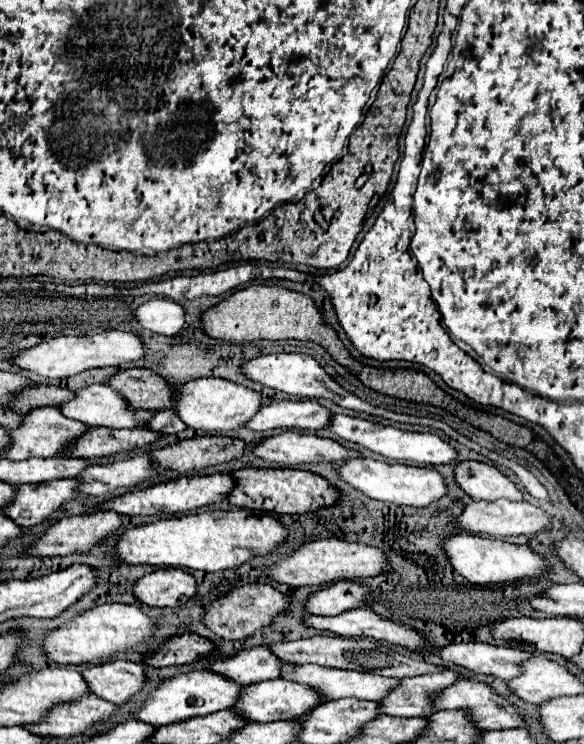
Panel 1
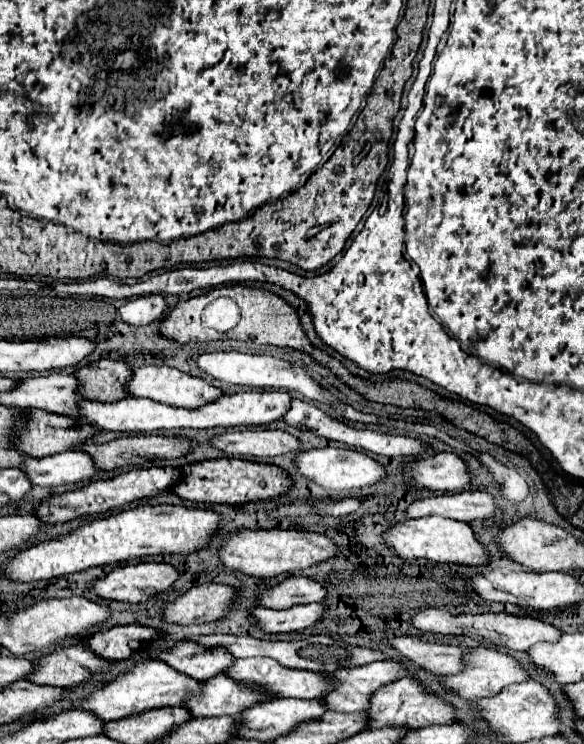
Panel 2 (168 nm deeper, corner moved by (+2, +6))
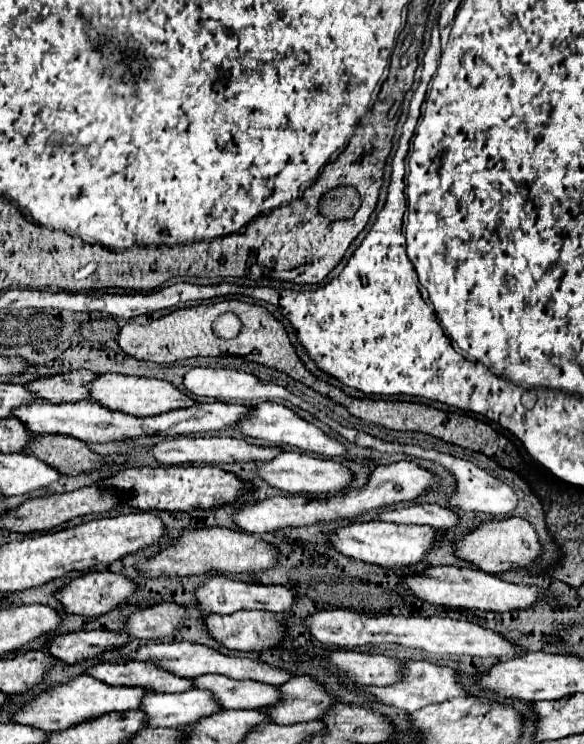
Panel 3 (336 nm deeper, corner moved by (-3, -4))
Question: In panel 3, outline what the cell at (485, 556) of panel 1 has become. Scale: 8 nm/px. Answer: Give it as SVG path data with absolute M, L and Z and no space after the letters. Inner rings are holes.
M369 521L369 523L351 523L327 535L331 547L335 547L341 555L383 565L383 567L405 567L423 559L423 555L433 547L433 541L441 535L441 531L425 525L397 525L385 521Z

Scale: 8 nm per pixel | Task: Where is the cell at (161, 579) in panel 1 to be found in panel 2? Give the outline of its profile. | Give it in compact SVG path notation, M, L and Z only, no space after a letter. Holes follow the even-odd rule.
M138 563L110 571L104 579L96 581L92 591L104 599L116 599L126 603L146 603L150 597L170 589L178 579L178 571L168 563Z

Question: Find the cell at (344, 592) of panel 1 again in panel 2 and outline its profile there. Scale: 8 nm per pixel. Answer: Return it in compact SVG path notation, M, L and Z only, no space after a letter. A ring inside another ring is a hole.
M288 577L280 585L268 589L260 597L260 605L270 609L286 609L290 605L320 603L328 595L326 587L308 577Z

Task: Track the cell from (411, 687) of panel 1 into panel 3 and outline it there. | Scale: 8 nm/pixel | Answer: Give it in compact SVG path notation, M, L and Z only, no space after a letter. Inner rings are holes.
M291 677L287 683L279 685L281 691L281 703L275 707L265 707L261 711L267 711L271 715L273 723L279 725L293 725L301 721L315 721L327 707L333 705L333 699L329 693L321 689L321 685L315 683L311 677Z

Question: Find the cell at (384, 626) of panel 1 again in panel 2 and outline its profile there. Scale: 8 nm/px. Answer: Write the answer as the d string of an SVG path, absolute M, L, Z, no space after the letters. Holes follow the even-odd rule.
M294 605L284 611L274 611L268 607L256 607L252 611L254 621L266 633L290 633L290 631L304 631L314 623L322 621L328 605Z

